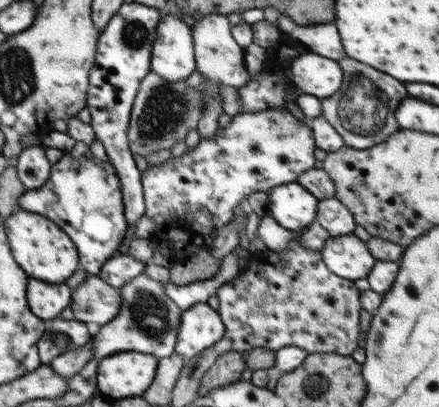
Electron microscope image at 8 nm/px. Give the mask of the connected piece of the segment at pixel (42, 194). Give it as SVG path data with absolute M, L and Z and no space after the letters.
M63 154L52 164L48 179L38 187L24 192L18 207L42 215L62 229L80 253L80 265L98 275L104 263L118 253L127 231L122 186L116 170L109 161L100 161L94 155L74 158Z

